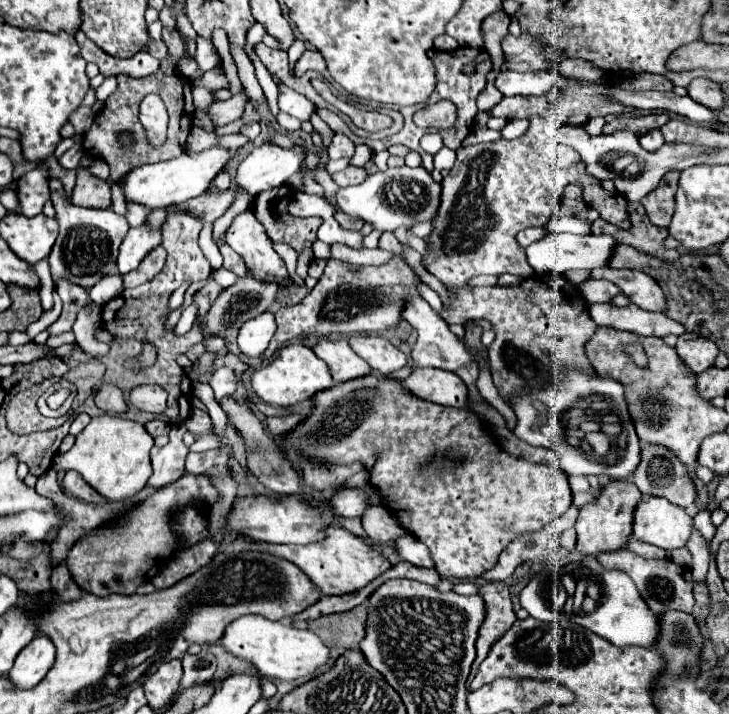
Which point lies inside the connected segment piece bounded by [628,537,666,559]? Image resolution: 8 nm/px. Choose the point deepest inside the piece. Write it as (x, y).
(640, 548)

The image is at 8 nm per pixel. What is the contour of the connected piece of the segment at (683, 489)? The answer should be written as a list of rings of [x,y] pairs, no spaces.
[[[644,443],[642,445],[642,461],[640,465],[634,469],[634,475],[632,475],[632,481],[636,483],[636,487],[644,493],[644,495],[654,495],[654,497],[664,497],[668,499],[672,505],[678,505],[678,507],[688,507],[694,503],[696,499],[696,487],[694,487],[694,481],[692,477],[688,475],[688,467],[674,455],[668,455],[668,453],[674,453],[672,449],[664,447],[664,445],[650,445],[650,443]]]

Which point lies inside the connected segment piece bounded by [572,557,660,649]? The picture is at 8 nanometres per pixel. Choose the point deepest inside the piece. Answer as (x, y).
(622, 617)

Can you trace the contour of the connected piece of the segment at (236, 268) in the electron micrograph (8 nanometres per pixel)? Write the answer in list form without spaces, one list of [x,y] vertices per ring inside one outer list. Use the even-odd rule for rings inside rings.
[[[222,245],[222,247],[220,247],[220,253],[222,253],[222,257],[224,257],[224,269],[236,273],[238,277],[248,275],[248,269],[246,269],[242,257],[238,257],[238,253],[234,253],[234,249],[230,249],[230,245]]]

